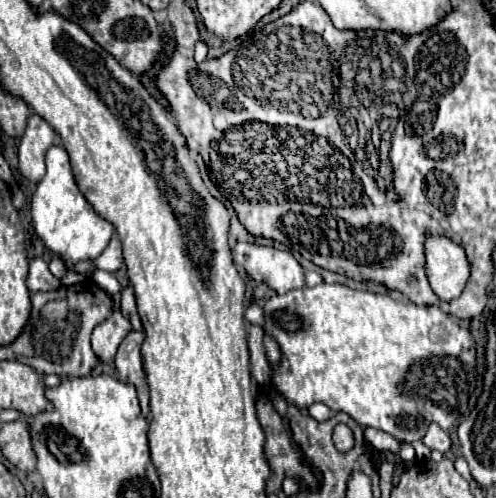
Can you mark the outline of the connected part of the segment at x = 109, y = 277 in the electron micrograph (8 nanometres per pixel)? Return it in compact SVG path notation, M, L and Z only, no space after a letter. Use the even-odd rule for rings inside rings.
M96 269L93 272L92 280L111 296L122 290L122 287L115 276L106 271Z

